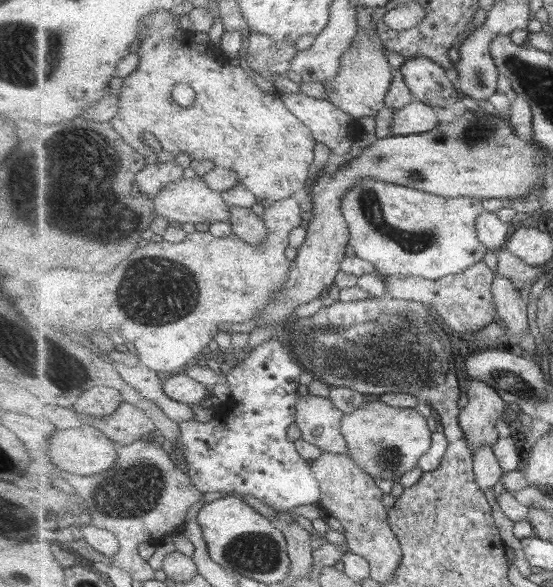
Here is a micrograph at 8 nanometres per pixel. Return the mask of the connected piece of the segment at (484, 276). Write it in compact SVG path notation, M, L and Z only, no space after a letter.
M482 260L462 273L439 280L426 280L414 276L385 276L384 286L386 294L392 298L426 304L451 333L461 335L480 331L498 320L499 315L492 294L492 283L495 282L496 274Z

